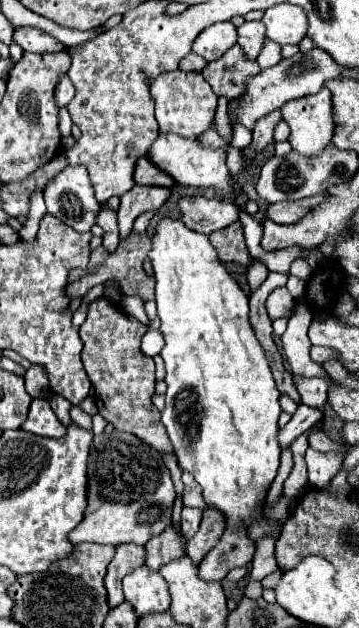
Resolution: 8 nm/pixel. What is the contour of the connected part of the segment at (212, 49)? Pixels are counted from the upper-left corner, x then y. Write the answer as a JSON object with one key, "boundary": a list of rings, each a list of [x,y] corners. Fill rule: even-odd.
{"boundary":[[[217,22],[199,32],[193,42],[193,52],[207,62],[225,54],[237,42],[237,28],[231,22]]]}

